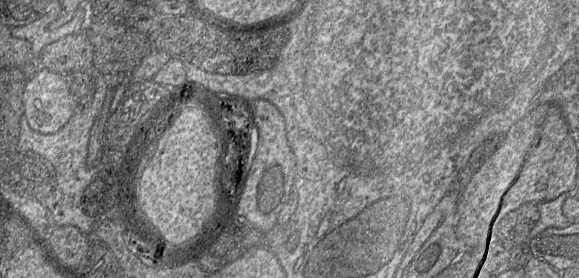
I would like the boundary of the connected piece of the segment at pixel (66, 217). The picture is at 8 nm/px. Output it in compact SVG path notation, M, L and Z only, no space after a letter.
M95 73L95 87L86 102L79 104L77 111L58 132L42 134L34 131L28 124L26 116L20 118L20 135L17 152L32 151L51 162L56 171L56 186L44 199L40 200L50 214L52 226L72 225L83 234L91 236L96 218L91 217L82 210L82 198L85 189L92 182L98 168L88 168L86 164L91 130L99 117L103 103L108 92L108 77Z

